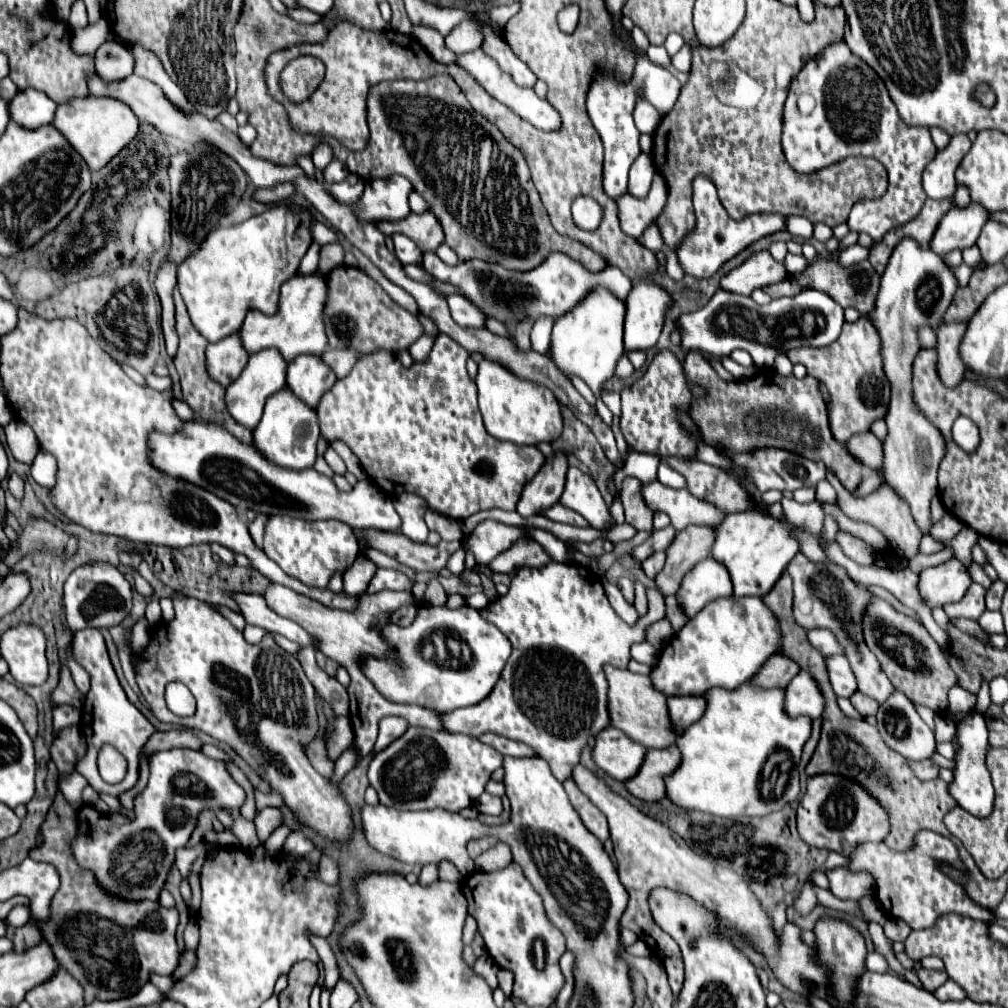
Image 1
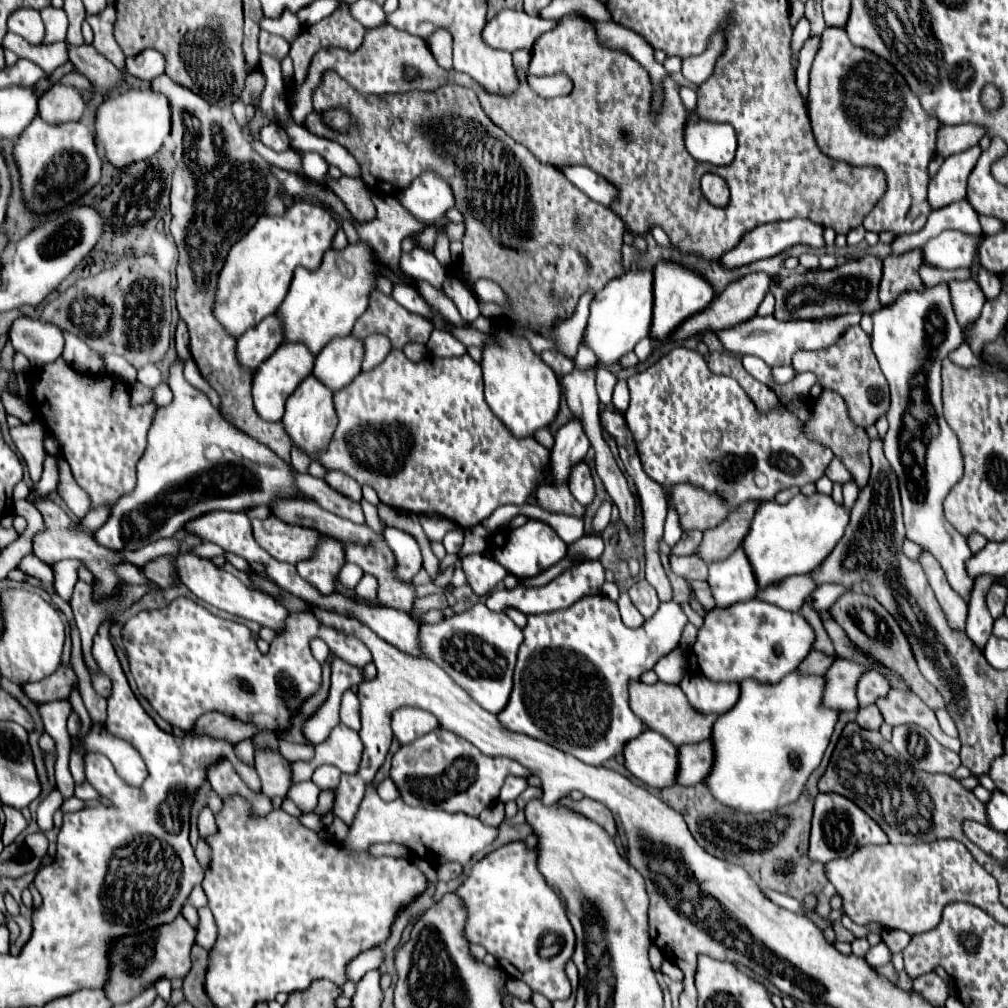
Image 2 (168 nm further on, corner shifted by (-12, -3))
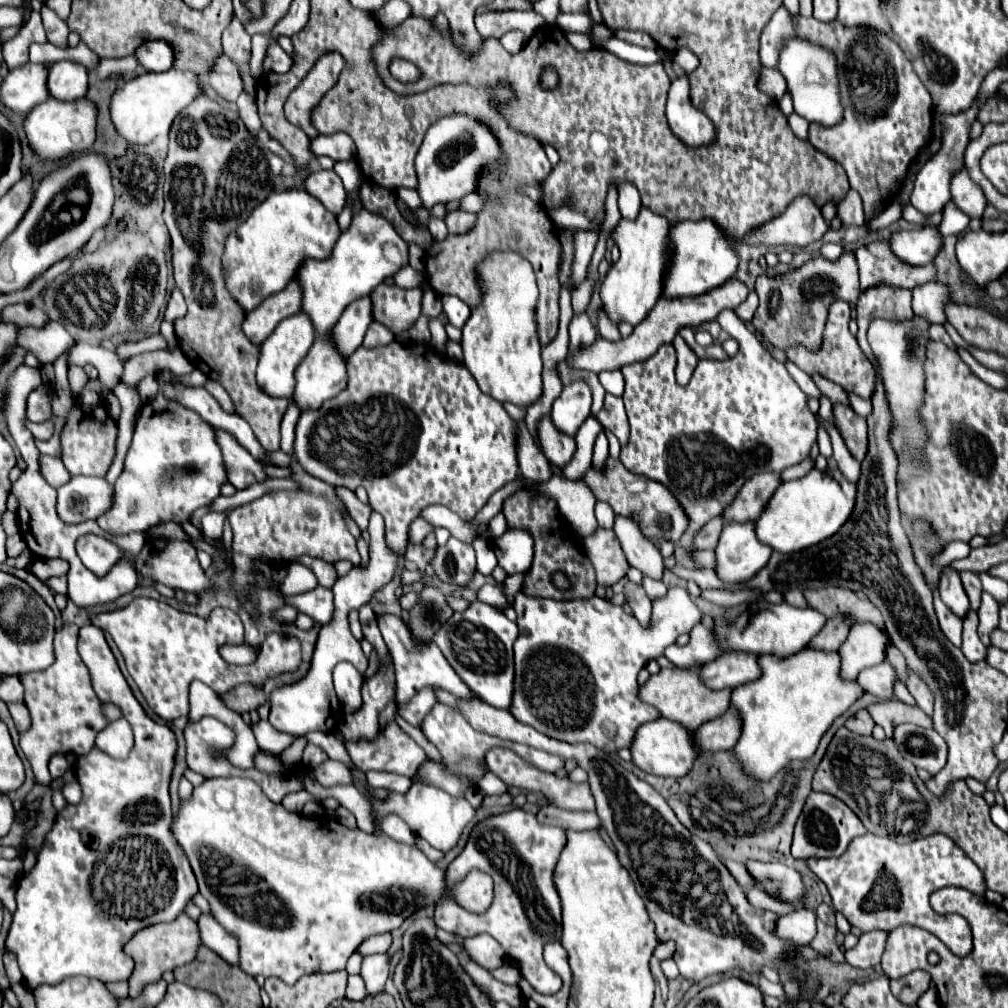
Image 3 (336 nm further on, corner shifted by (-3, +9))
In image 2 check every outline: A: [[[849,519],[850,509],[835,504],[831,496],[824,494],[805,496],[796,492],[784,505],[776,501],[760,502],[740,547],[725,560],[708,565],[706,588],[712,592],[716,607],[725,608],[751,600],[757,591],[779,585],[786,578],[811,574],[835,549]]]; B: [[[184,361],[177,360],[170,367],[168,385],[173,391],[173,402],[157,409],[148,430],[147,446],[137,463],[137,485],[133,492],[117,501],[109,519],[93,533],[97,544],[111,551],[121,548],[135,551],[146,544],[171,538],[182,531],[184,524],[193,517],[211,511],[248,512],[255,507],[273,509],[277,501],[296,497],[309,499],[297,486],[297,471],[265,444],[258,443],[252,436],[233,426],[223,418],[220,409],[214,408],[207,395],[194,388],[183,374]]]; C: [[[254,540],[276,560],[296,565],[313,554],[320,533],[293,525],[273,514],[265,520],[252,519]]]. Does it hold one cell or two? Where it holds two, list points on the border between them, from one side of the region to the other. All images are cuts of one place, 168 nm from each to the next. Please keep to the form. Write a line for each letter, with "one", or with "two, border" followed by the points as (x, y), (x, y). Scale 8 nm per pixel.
A: two, border (740, 546), (746, 555), (759, 590)
B: one
C: one

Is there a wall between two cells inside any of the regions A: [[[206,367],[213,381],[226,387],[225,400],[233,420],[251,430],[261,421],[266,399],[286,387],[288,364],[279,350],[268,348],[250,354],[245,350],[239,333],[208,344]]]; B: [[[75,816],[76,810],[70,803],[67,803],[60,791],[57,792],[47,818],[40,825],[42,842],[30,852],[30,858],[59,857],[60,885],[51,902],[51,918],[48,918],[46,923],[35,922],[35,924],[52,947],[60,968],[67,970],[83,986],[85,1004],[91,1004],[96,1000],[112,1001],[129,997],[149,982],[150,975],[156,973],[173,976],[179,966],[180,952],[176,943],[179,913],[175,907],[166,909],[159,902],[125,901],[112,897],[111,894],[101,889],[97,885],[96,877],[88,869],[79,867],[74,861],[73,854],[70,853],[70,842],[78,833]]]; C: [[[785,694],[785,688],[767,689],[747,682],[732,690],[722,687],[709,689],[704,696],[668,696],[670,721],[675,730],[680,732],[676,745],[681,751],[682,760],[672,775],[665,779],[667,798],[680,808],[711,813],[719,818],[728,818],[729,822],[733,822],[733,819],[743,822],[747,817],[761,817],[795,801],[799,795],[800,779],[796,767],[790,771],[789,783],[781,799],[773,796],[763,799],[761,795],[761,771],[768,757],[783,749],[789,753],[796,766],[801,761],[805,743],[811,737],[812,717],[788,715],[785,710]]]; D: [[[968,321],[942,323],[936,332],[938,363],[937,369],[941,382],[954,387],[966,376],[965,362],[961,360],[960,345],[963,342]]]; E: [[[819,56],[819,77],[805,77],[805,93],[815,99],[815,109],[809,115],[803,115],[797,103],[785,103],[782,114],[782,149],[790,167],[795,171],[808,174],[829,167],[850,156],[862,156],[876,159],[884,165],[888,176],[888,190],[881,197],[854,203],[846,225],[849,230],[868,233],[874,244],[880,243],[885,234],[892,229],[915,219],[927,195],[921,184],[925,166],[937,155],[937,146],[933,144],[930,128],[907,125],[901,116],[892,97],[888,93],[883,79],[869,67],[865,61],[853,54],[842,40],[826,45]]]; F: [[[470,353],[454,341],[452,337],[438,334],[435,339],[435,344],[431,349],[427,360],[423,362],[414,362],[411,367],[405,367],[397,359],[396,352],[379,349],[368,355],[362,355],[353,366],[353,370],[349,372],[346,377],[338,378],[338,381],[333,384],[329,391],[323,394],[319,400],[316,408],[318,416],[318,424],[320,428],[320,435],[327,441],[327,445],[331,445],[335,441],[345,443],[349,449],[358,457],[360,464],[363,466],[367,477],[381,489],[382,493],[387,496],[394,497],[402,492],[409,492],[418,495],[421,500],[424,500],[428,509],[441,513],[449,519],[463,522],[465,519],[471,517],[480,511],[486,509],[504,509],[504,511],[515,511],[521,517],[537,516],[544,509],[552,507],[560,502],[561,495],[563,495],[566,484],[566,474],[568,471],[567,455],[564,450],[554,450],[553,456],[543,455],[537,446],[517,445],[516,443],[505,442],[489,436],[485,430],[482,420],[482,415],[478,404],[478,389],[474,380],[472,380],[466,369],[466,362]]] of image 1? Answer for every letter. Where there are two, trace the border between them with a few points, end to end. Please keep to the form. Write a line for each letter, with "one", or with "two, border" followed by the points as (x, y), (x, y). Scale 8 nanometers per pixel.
A: two, border (250, 354), (240, 373), (226, 387)
B: one
C: two, border (704, 695), (706, 705), (702, 715), (680, 732)
D: one
E: one
F: two, border (546, 457), (539, 471), (523, 487), (520, 497), (516, 502), (516, 509)

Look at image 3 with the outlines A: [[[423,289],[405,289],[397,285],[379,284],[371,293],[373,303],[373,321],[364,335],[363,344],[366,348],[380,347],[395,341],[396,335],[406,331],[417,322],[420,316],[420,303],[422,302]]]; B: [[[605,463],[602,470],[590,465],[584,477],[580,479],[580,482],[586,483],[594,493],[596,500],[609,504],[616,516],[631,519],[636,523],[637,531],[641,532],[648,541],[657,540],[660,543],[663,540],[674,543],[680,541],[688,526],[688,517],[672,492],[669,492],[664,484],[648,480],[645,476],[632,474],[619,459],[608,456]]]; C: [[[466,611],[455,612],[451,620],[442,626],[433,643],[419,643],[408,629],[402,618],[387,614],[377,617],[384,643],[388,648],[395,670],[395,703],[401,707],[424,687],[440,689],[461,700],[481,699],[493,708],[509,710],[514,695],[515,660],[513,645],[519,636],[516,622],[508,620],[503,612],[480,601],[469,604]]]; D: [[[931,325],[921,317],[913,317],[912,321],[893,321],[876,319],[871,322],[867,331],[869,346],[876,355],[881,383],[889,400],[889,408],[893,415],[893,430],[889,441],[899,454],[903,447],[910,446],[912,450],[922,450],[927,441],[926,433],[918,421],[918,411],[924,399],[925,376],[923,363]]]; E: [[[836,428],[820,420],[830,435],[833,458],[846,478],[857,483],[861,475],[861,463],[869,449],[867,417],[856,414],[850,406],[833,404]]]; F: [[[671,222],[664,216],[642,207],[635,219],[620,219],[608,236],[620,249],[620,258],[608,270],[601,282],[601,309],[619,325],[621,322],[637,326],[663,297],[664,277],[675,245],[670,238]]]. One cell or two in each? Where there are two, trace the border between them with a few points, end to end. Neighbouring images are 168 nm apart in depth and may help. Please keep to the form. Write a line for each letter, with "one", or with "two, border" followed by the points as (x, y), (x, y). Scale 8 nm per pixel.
A: two, border (373, 321), (380, 321), (395, 335)
B: one
C: two, border (433, 643), (441, 651), (455, 673), (479, 698)
D: one
E: two, border (836, 427), (838, 435), (843, 440), (845, 446), (860, 463)
F: one

